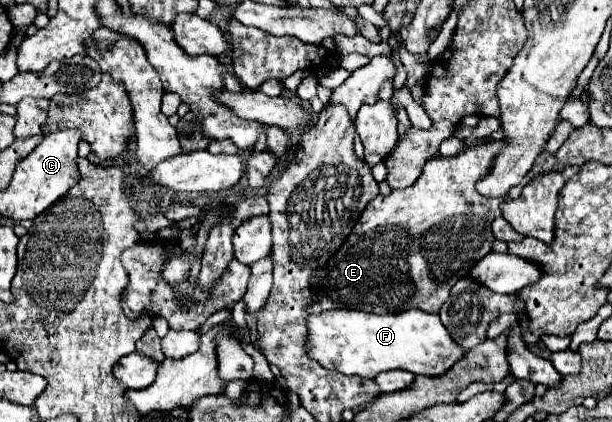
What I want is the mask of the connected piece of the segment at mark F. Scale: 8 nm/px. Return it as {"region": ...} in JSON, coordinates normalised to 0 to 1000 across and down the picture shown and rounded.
{"region":[[[681,730],[655,744],[538,735],[525,744],[505,744],[502,758],[508,848],[515,848],[528,872],[551,877],[567,891],[583,886],[590,896],[613,896],[619,882],[645,872],[691,891],[721,891],[760,844],[760,829],[747,820],[727,773],[721,773],[721,754]]]}

